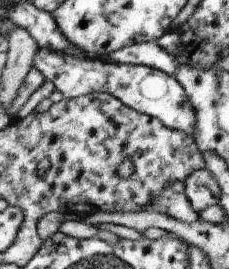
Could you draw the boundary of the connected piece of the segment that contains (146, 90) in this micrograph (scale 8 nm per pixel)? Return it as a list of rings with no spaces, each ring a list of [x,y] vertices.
[[[37,47],[32,57],[32,67],[54,85],[60,92],[62,100],[88,95],[92,92],[108,92],[112,97],[118,98],[126,107],[134,109],[141,114],[150,115],[171,129],[178,129],[186,135],[192,136],[194,131],[194,113],[188,105],[188,99],[182,86],[173,75],[166,75],[158,69],[150,69],[144,65],[116,65],[98,56],[76,55],[68,57],[66,53]]]

